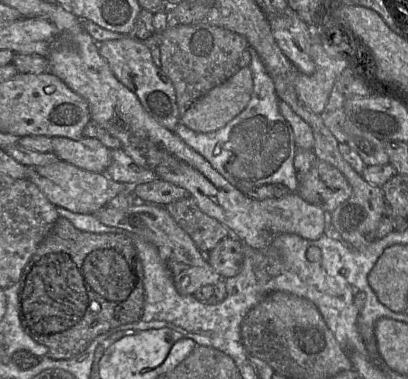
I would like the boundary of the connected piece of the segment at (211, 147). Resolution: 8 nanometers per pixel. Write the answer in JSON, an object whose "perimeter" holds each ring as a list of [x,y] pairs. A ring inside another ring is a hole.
{"perimeter":[[[251,46],[249,52],[253,92],[245,109],[214,132],[195,132],[181,122],[177,124],[174,132],[246,195],[265,184],[284,184],[290,192],[296,192],[298,177],[294,168],[294,158],[298,148],[293,129],[279,111],[279,98],[263,62]]]}

